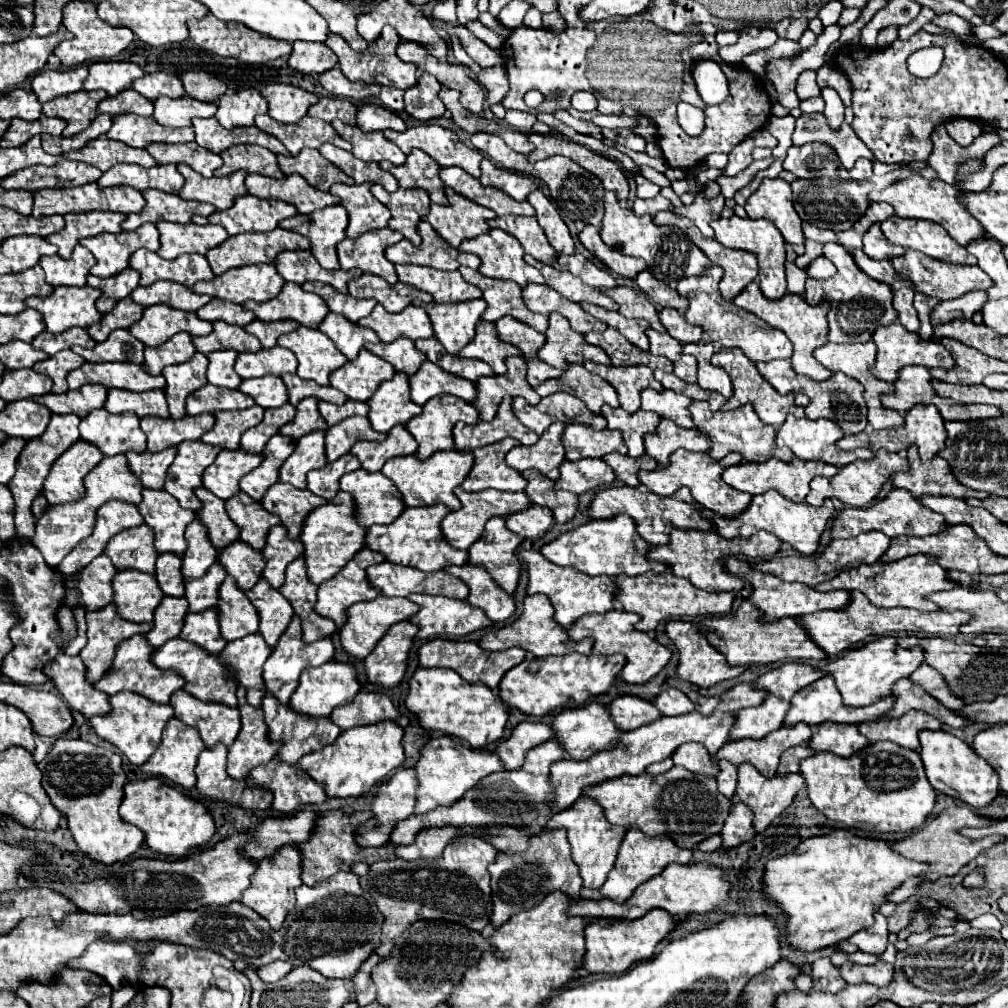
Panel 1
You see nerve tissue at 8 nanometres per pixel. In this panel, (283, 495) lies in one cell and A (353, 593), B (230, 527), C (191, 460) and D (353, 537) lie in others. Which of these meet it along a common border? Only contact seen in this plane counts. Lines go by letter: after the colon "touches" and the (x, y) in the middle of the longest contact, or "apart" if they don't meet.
A: apart
B: apart
C: apart
D: touches (306, 517)

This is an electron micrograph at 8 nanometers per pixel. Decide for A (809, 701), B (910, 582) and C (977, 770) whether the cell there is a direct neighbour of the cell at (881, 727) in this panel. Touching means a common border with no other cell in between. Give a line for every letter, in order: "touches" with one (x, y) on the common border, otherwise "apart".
A: touches (868, 720)
B: apart
C: touches (921, 731)

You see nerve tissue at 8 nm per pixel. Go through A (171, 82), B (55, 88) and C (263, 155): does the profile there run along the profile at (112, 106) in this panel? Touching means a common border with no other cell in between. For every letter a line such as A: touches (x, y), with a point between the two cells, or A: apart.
A: touches (142, 94)
B: apart
C: apart

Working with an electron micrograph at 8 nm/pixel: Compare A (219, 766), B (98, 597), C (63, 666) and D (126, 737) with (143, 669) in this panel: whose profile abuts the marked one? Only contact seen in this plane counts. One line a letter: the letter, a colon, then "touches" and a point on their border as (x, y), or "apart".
A: apart
B: apart
C: touches (101, 690)
D: touches (142, 695)

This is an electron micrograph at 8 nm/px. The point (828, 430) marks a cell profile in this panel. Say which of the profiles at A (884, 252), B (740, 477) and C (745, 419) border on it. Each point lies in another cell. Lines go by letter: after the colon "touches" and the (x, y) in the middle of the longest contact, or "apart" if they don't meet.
A: apart
B: touches (819, 460)
C: touches (783, 446)

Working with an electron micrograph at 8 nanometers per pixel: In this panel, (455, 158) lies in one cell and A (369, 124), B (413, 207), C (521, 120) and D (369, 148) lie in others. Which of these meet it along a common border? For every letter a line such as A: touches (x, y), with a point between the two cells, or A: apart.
A: touches (396, 130)
B: apart
C: apart
D: touches (394, 143)

